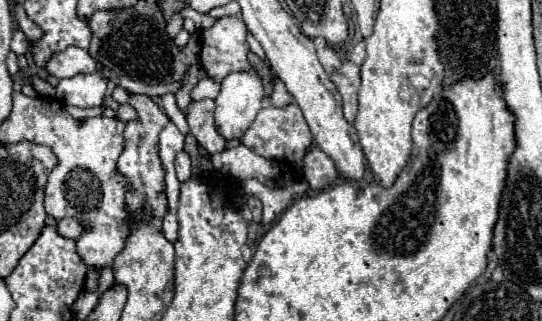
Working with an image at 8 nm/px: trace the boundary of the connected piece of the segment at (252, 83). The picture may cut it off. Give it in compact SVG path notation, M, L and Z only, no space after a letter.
M251 68L231 72L221 82L221 92L215 98L217 130L229 138L241 138L263 106L263 80Z

